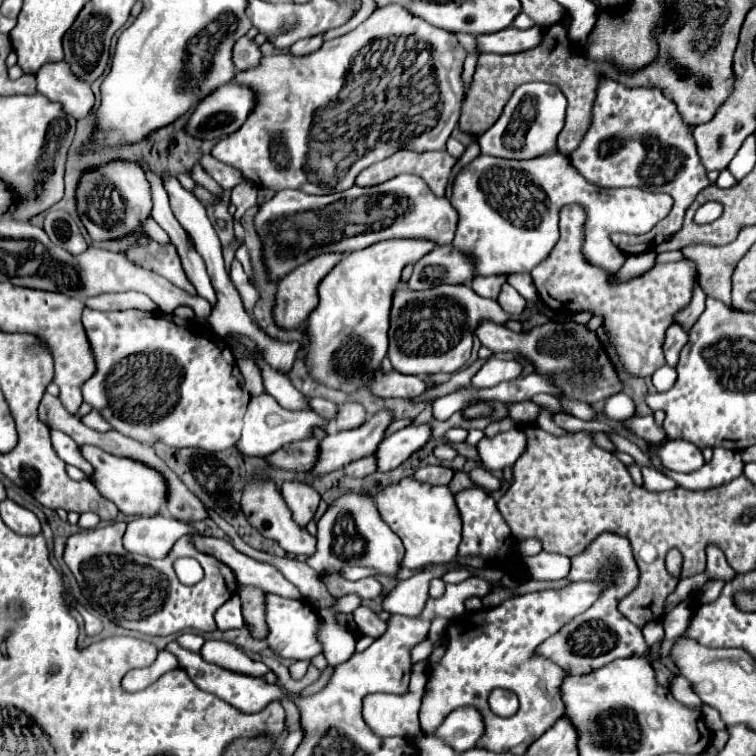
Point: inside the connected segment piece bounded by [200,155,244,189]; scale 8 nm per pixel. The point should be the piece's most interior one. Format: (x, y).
(228, 177)

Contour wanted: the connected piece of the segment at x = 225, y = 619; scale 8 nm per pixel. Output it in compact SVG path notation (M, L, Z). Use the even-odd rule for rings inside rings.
M238 595L230 597L230 599L216 611L216 625L218 625L220 631L242 629L242 627L244 627L244 617L242 617L240 597L238 597Z

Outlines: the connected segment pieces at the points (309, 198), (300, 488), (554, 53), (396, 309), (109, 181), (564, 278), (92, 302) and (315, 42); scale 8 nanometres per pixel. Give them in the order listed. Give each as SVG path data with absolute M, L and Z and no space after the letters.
M398 175L386 183L380 183L380 185L374 185L374 187L350 187L342 193L332 193L332 195L306 195L302 191L294 191L294 189L284 189L280 193L276 193L272 199L268 199L266 203L262 203L258 207L258 213L254 215L254 229L262 241L262 259L264 259L264 265L266 265L266 271L270 275L272 281L280 281L282 277L286 277L292 269L304 265L306 261L310 261L312 257L318 257L322 253L352 253L352 251L358 251L358 249L364 249L368 245L374 245L378 241L386 241L386 239L426 239L426 241L436 241L436 245L450 245L452 239L454 239L454 231L456 231L456 211L452 209L450 201L446 197L434 197L430 187L416 175Z
M284 483L282 495L284 495L284 501L286 501L288 509L292 511L294 521L300 525L300 529L306 529L308 523L316 515L320 495L304 483Z
M562 19L544 30L544 41L536 47L536 49L530 49L530 51L522 51L522 53L516 53L516 55L486 55L482 53L478 57L478 63L476 63L476 73L474 73L474 81L468 89L468 95L466 95L466 103L462 105L462 117L460 121L468 121L468 123L484 123L488 127L492 127L496 123L496 119L500 117L502 113L502 107L506 105L506 101L510 99L510 95L514 93L516 87L520 87L522 83L528 83L528 81L544 81L544 83L554 83L562 89L562 93L566 95L568 99L568 111L566 111L566 125L564 129L560 131L558 135L558 151L562 155L570 155L576 145L580 145L580 141L584 139L584 133L588 131L588 125L592 125L592 105L594 105L594 99L596 99L596 85L600 83L602 77L612 77L614 79L614 71L610 69L610 65L606 61L590 61L586 59L583 53L573 52L572 44L568 38L568 21Z
M438 285L434 289L426 291L408 291L408 289L396 289L392 297L392 309L390 309L390 349L388 359L392 361L392 367L404 375L430 375L430 373L452 373L458 371L472 353L472 339L476 333L476 325L480 321L494 321L504 323L508 319L524 321L530 317L530 311L524 309L524 313L512 317L500 309L500 305L492 299L480 297L474 293L474 289L468 289L468 285Z
M116 159L82 173L76 187L76 211L94 241L124 237L130 231L142 233L142 221L150 215L150 185L138 165Z
M572 205L562 209L558 243L554 245L550 257L530 271L534 287L538 289L542 303L556 313L592 311L594 316L603 317L607 342L615 348L621 367L631 375L650 377L664 365L662 343L666 329L674 323L674 313L692 297L696 265L690 259L656 265L648 273L624 285L608 285L610 273L588 265L580 253L582 221L584 211L580 207Z
M124 291L124 293L102 293L96 297L88 297L84 301L92 309L100 311L124 311L126 309L140 309L156 311L157 305L145 294L138 291Z
M316 35L316 37L302 39L302 41L294 43L288 53L292 53L294 57L304 57L304 55L308 55L308 53L316 53L316 49L320 49L320 45L322 45L322 37Z

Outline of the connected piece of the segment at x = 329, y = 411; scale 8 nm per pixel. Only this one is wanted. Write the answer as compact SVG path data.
M314 397L314 399L310 399L310 407L316 411L316 413L320 413L328 423L330 421L334 421L336 419L336 413L338 413L338 405L334 407L332 405L332 401L328 401L328 399L322 399L322 397Z

